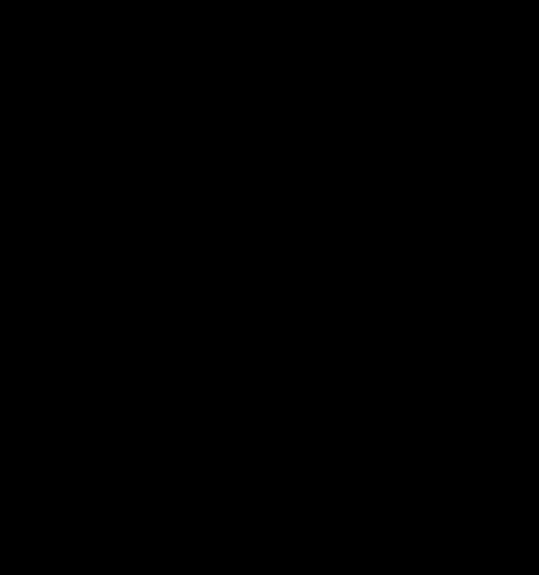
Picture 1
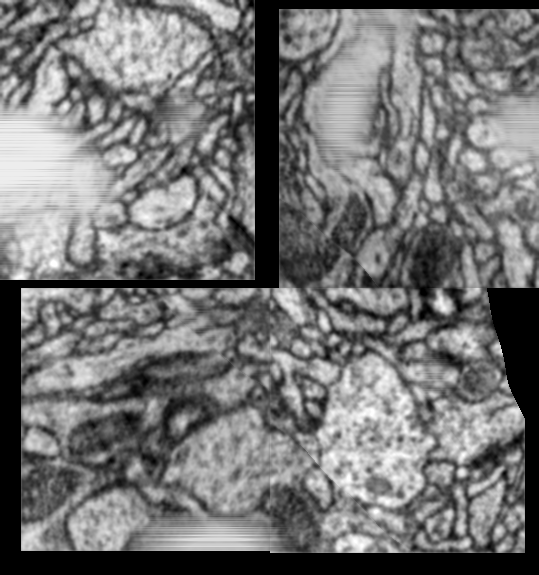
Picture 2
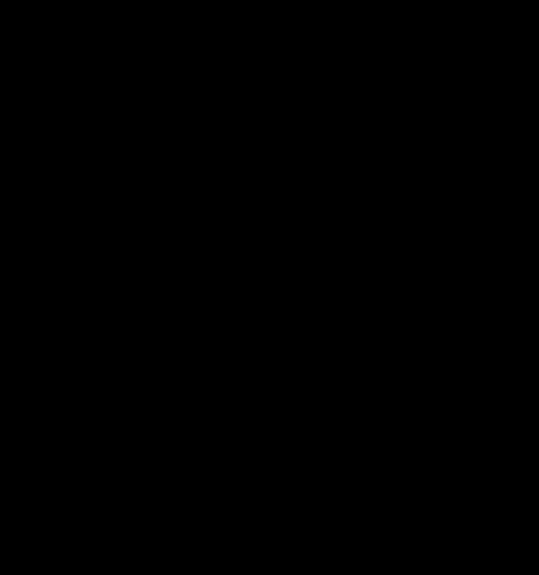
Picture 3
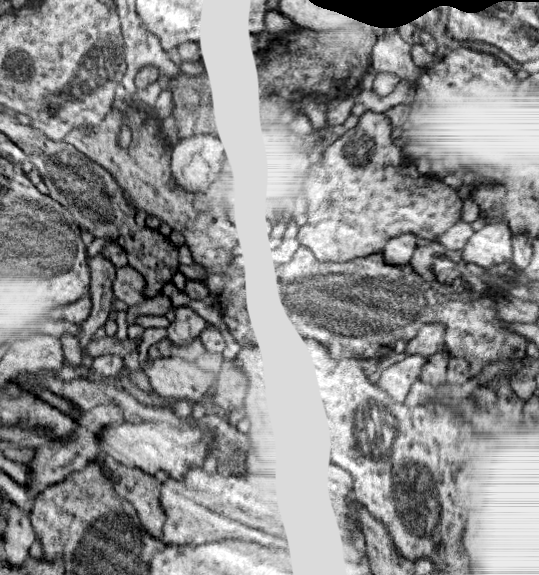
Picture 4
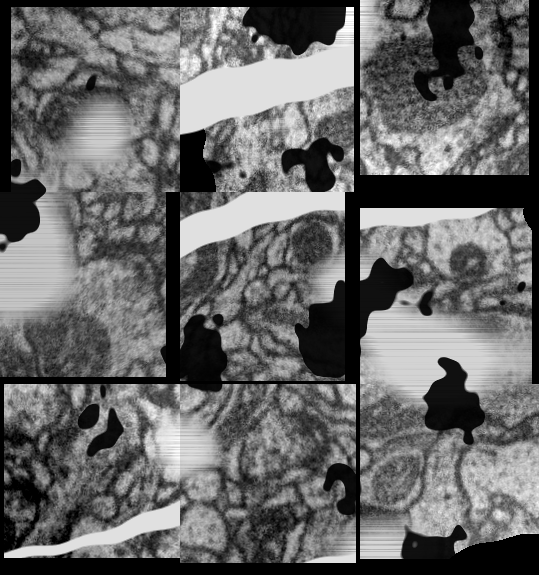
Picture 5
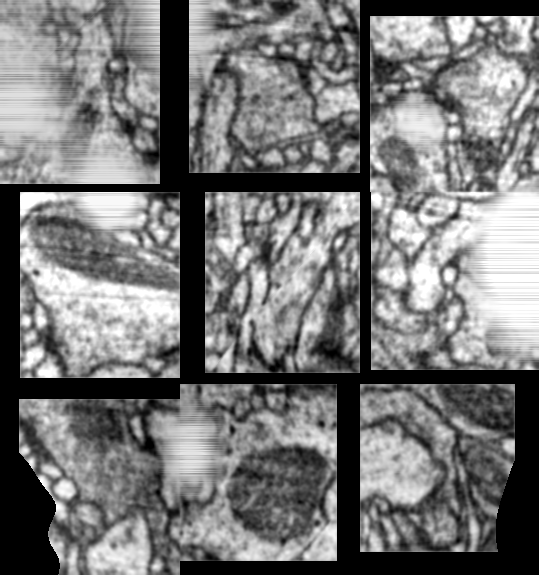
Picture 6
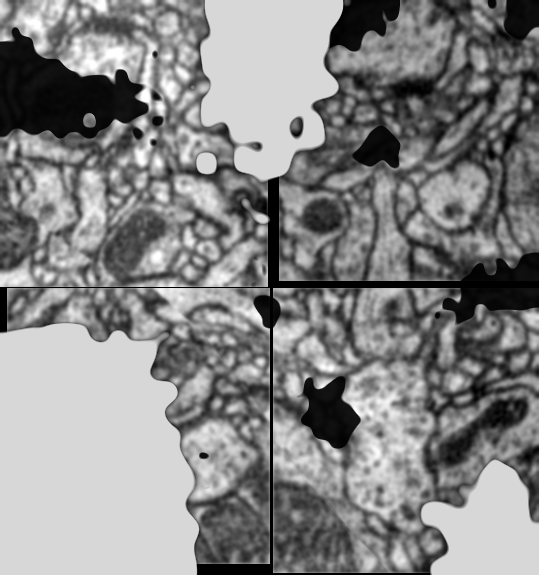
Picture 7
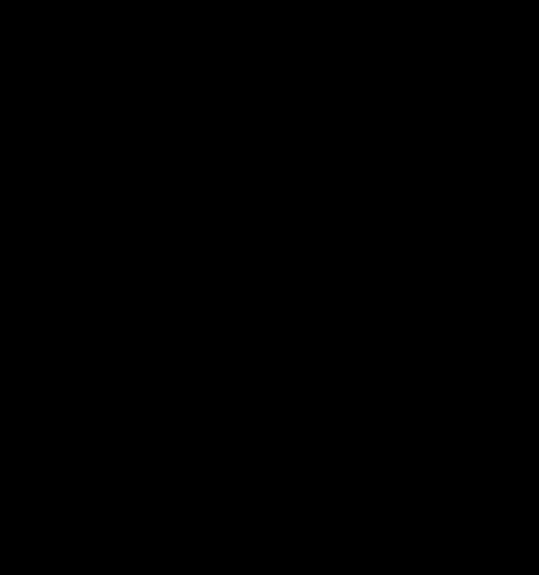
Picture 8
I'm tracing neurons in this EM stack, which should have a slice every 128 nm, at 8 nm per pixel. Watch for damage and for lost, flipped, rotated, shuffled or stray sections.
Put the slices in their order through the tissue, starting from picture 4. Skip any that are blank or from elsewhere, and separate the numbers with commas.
4, 2, 7, 5, 6

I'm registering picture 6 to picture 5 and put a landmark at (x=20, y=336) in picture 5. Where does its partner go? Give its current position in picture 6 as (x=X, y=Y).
(x=319, y=310)

